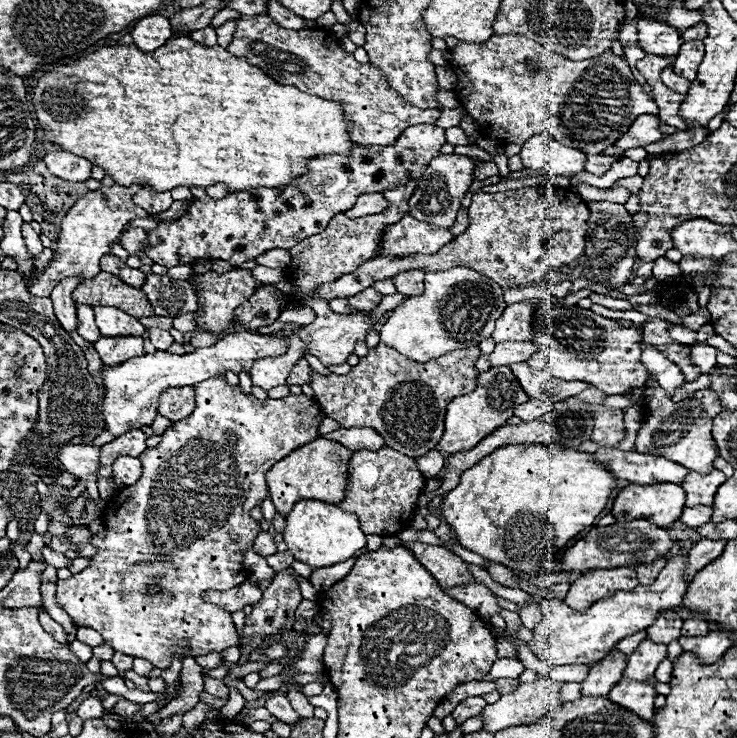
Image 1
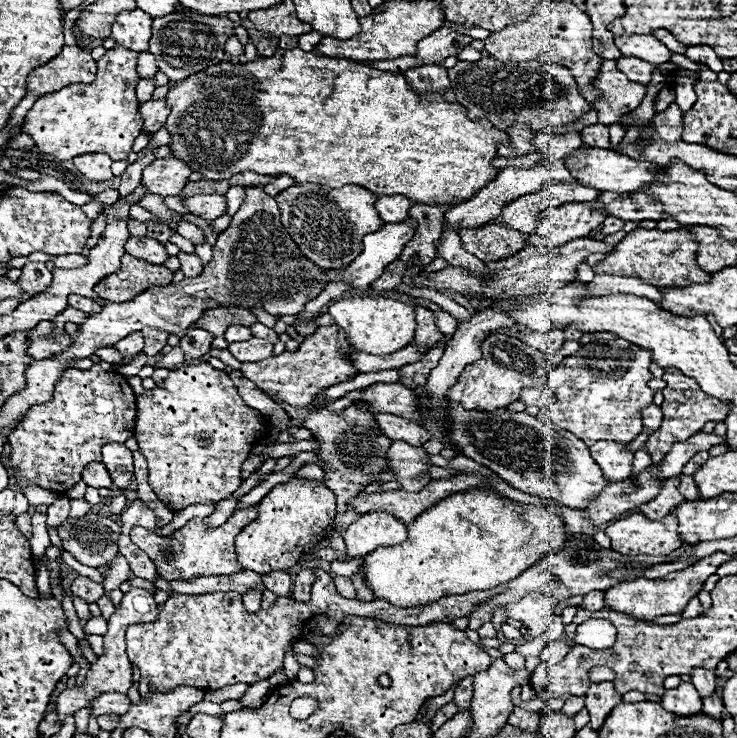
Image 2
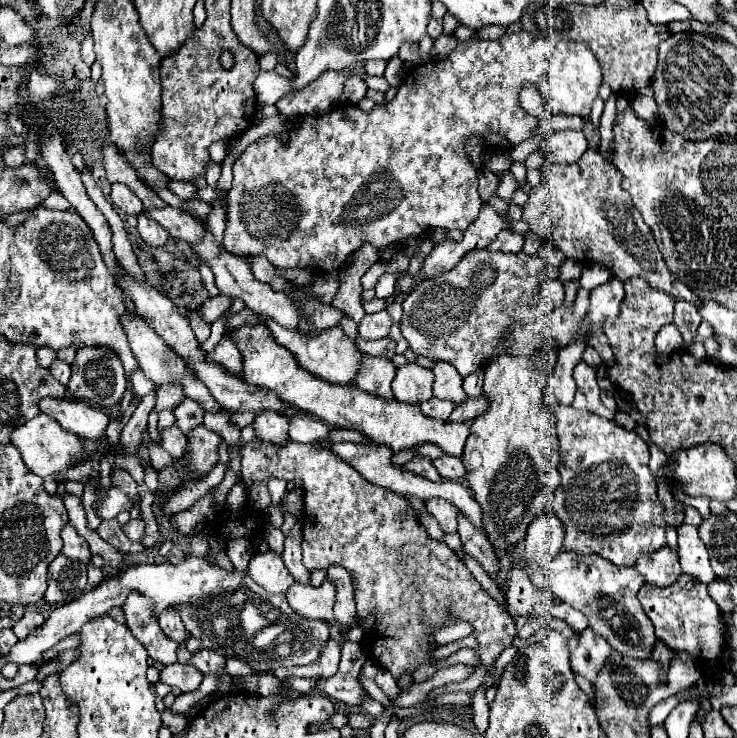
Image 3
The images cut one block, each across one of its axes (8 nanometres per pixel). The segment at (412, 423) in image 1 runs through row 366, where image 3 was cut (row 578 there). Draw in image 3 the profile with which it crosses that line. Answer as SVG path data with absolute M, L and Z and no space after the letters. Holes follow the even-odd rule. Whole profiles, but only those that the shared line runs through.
M260 438L248 442L242 448L242 470L240 478L244 482L260 482L268 478L300 478L304 482L304 526L302 526L302 554L304 566L314 570L328 570L332 564L346 568L354 580L354 598L356 598L356 622L362 628L362 650L368 658L372 658L378 666L390 670L394 680L404 674L414 674L422 664L436 664L432 656L434 646L438 644L430 628L444 628L458 620L466 620L474 628L474 636L478 640L476 654L480 658L480 666L490 668L500 652L512 644L516 638L516 624L508 616L506 608L500 606L468 572L464 562L450 550L444 542L432 540L426 528L414 516L408 500L390 492L382 486L376 486L360 476L360 472L340 460L326 448L318 448L314 444L298 444L288 442L276 446L272 442L264 442Z

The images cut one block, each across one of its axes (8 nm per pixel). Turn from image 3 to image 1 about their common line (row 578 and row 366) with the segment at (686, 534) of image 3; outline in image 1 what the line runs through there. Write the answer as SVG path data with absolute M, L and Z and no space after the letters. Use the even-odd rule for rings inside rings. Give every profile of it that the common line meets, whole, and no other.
M698 342L692 346L692 364L698 366L702 372L708 372L710 368L716 366L716 348L712 348L706 342Z

